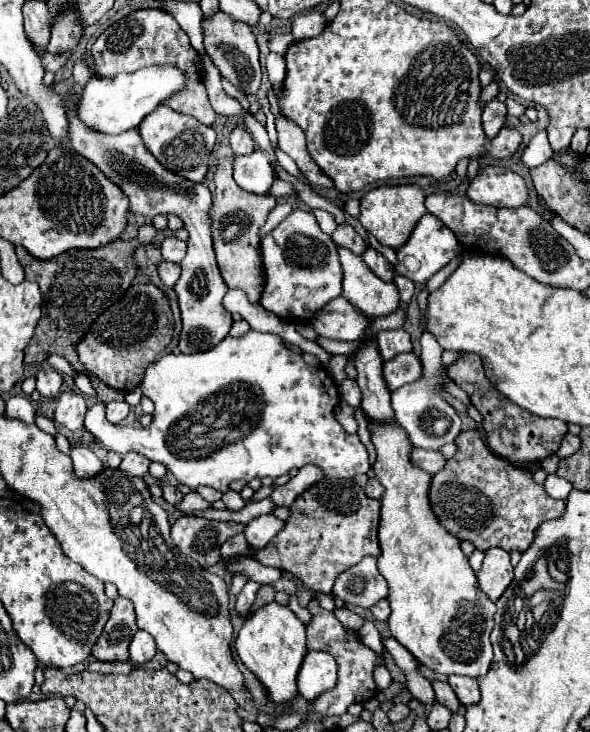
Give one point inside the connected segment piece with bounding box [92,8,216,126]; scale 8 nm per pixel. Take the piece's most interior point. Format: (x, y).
(150, 36)

